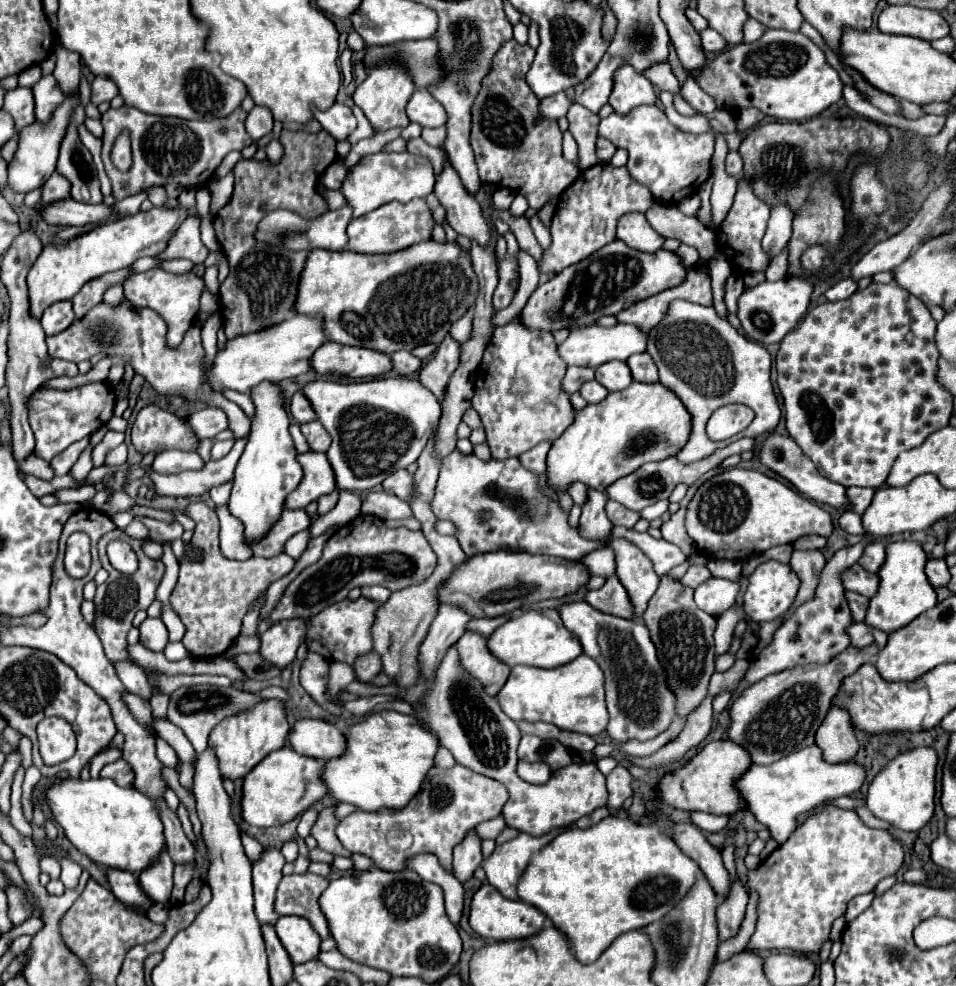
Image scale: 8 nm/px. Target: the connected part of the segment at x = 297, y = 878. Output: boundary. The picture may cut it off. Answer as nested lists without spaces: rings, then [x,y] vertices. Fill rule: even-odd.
[[[312,872],[282,876],[280,888],[276,892],[276,914],[302,916],[312,924],[320,938],[328,938],[330,936],[328,922],[324,920],[324,914],[320,912],[318,906],[318,898],[326,886],[328,880]]]

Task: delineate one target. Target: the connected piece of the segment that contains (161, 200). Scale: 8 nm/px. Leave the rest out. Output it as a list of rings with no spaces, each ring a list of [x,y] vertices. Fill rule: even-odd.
[[[152,186],[148,192],[150,192],[150,202],[152,202],[154,206],[164,206],[164,204],[168,202],[166,190],[164,190],[162,186]]]

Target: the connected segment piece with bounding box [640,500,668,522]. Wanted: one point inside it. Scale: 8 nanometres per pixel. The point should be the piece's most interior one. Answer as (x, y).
(656, 510)

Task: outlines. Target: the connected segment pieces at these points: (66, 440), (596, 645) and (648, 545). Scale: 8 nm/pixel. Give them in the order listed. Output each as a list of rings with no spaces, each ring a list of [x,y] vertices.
[[[88,382],[72,390],[46,390],[40,388],[30,398],[30,426],[36,436],[36,454],[44,460],[52,460],[70,444],[90,436],[94,430],[104,426],[114,412],[116,394],[114,388],[106,382]]]
[[[584,600],[564,602],[556,610],[564,626],[580,640],[584,654],[594,658],[606,676],[606,704],[610,712],[606,734],[616,742],[626,742],[632,738],[650,740],[664,732],[674,718],[674,704],[670,704],[672,692],[666,686],[648,628],[642,622],[604,614]]]
[[[614,526],[608,536],[608,542],[612,538],[628,538],[632,544],[636,544],[650,558],[650,562],[654,564],[654,570],[660,578],[666,576],[674,566],[678,566],[686,560],[686,556],[682,554],[680,548],[676,548],[674,544],[670,544],[666,540],[654,540],[648,532],[640,534],[636,530],[626,530],[626,528]]]

